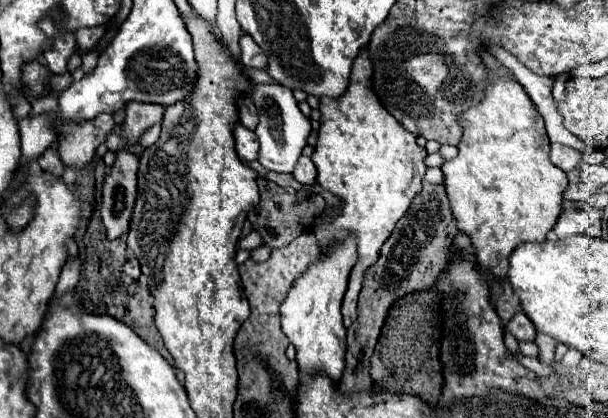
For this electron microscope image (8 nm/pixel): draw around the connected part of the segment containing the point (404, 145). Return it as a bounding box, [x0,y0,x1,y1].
[311,48,425,328]

